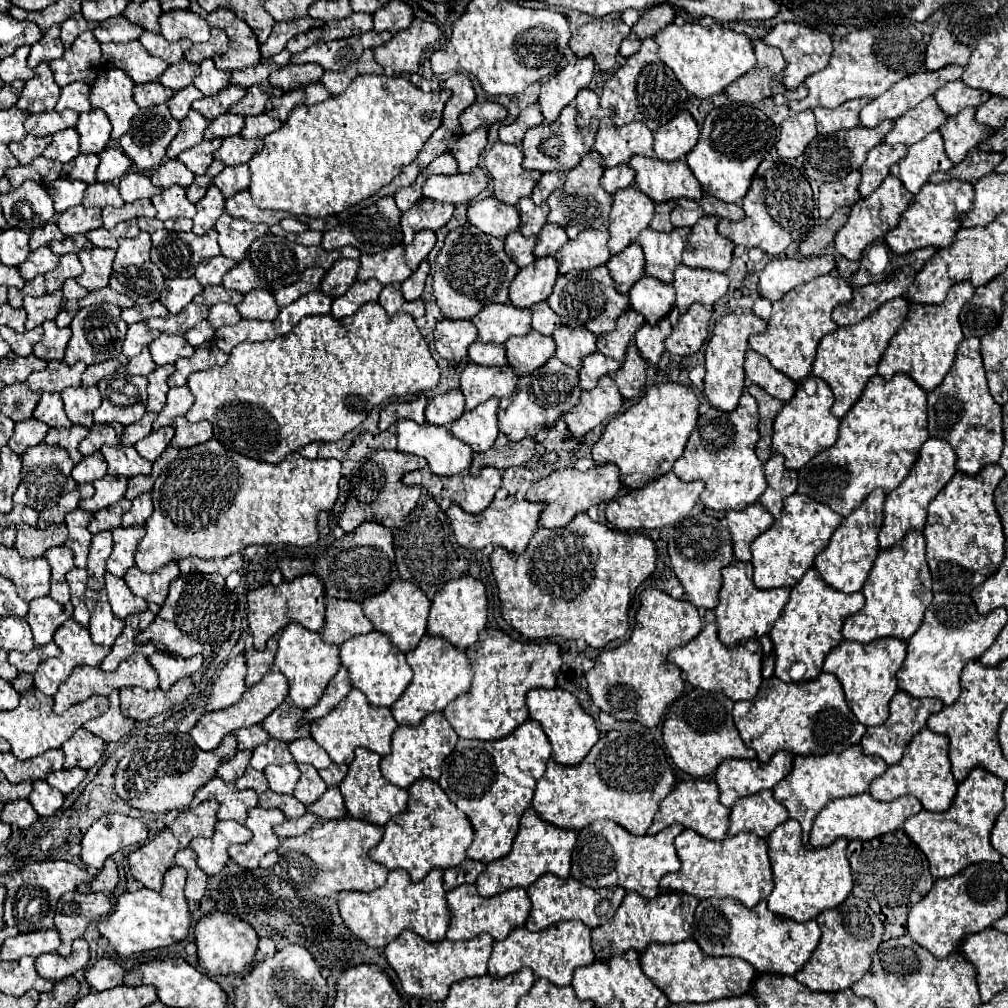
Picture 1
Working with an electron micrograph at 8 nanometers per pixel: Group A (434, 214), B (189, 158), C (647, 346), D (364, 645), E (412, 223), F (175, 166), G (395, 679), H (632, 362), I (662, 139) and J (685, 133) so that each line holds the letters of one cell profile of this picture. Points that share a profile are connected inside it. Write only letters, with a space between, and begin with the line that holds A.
A E
B
C
D G
F
H
I J

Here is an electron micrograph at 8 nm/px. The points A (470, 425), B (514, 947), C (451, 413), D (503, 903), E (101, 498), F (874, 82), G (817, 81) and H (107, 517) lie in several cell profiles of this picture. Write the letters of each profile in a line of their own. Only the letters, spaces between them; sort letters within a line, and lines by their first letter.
A
B
C
D
E
F G
H

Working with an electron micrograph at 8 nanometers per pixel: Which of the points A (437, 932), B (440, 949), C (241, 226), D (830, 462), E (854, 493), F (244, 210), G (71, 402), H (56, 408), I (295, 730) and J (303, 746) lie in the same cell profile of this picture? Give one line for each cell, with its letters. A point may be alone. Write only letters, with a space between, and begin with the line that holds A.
A
B
C
D E
F
G
H
I
J

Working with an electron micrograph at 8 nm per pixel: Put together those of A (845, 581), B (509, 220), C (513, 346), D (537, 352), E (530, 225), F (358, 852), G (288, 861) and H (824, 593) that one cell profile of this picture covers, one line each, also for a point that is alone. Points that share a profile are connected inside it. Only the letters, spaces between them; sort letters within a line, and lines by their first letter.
A
B
C D
E
F G
H

